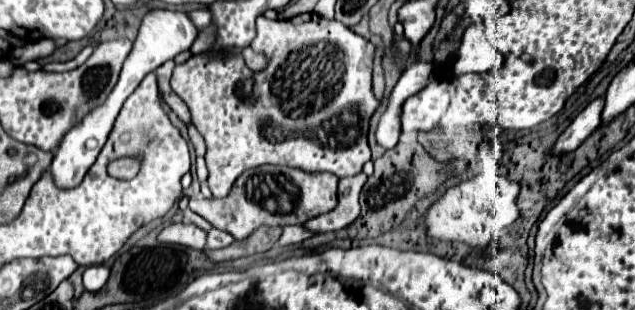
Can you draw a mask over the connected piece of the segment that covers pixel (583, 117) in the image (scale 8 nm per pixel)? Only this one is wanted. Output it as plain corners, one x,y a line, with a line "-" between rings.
605,97
593,99
575,119
573,123
563,131
563,135
557,139
553,153
569,153
575,151
601,123
601,111
605,105

